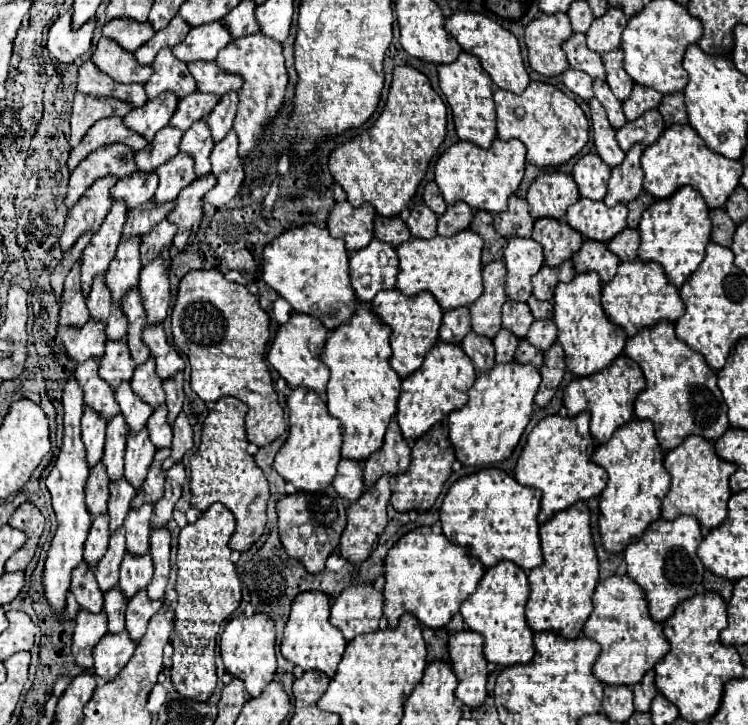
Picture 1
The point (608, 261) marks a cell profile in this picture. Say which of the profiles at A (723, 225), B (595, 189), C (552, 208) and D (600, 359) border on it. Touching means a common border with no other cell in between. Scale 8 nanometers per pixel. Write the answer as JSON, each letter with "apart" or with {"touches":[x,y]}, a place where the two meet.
{"A":"apart","B":"apart","C":"apart","D":{"touches":[595,272]}}

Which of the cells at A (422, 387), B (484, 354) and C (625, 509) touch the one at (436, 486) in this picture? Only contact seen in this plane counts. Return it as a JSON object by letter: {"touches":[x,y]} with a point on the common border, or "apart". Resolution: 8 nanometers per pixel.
{"A":{"touches":[427,430]},"B":"apart","C":"apart"}

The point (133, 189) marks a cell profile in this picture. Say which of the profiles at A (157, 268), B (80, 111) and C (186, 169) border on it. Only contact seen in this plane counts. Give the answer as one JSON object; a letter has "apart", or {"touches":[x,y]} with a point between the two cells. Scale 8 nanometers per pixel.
{"A":"apart","B":"apart","C":{"touches":[157,185]}}

